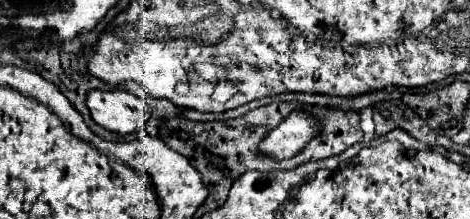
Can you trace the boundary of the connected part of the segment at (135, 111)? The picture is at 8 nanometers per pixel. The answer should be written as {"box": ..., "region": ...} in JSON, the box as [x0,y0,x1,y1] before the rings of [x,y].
{"box":[87,90,149,134],"region":[[[93,90],[87,96],[87,108],[99,126],[117,134],[131,134],[149,118],[149,106],[125,90]]]}

